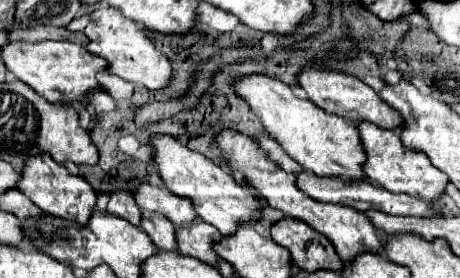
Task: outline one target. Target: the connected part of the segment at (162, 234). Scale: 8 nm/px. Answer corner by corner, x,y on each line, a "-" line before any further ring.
141,210
141,214
143,214
143,222
139,224
139,228
151,236
155,246
159,250
175,250
177,240
175,240
173,224
167,218
163,218
163,214
151,214
145,210

